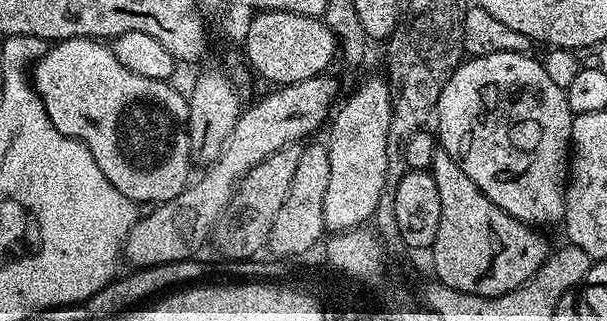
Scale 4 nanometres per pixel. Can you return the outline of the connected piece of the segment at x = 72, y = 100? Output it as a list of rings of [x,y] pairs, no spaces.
[[[76,36],[46,47],[45,53],[32,65],[31,79],[55,130],[88,146],[91,158],[95,158],[99,170],[103,170],[103,178],[107,178],[119,194],[137,204],[159,205],[185,191],[191,180],[187,131],[189,102],[172,88],[174,85],[170,81],[131,74],[131,70],[115,58],[108,43],[87,36]]]

